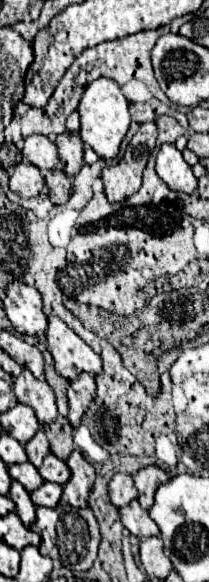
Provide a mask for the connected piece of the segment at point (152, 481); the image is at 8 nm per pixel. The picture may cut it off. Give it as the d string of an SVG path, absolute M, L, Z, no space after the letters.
M147 466L147 468L141 468L135 476L135 488L139 490L139 502L145 510L149 510L153 506L153 496L155 496L155 490L169 480L169 474L157 466Z

